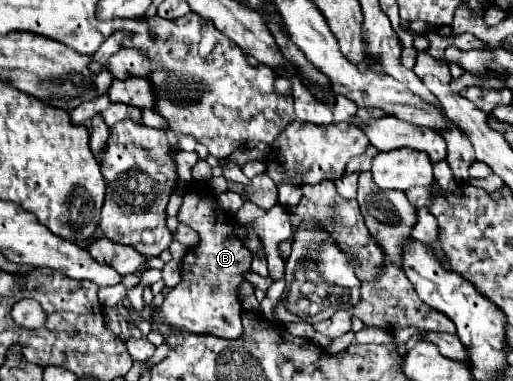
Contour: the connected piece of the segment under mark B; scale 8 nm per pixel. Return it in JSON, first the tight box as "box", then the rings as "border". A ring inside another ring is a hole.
{"box":[149,183,251,339],"border":[[[191,183],[183,195],[177,219],[199,233],[199,243],[185,253],[179,285],[169,289],[163,305],[149,321],[171,327],[173,331],[211,333],[225,339],[237,339],[243,327],[241,307],[237,307],[235,295],[245,281],[245,273],[251,271],[251,253],[243,245],[243,239],[233,233],[233,217],[221,211],[219,201],[209,187],[197,187],[197,183]]]}

